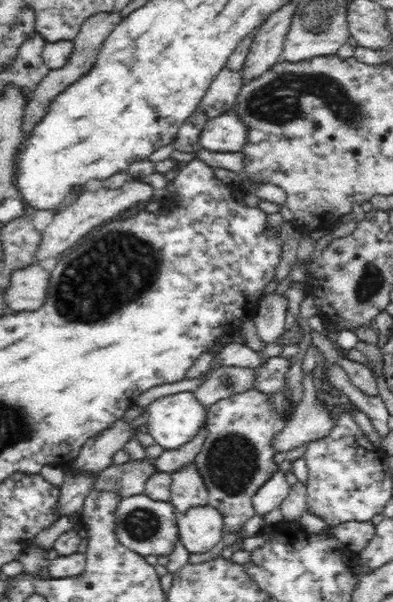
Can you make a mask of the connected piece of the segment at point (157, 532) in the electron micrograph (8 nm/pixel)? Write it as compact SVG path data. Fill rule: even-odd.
M145 494L132 495L120 500L115 511L115 534L130 552L143 557L165 556L169 558L174 553L174 547L179 540L175 507L169 501L154 501Z

